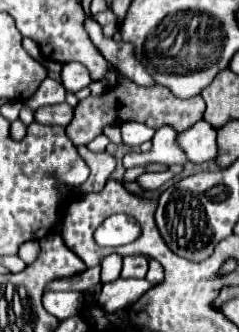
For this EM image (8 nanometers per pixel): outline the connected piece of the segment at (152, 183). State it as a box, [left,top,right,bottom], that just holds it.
[137,170,174,191]

